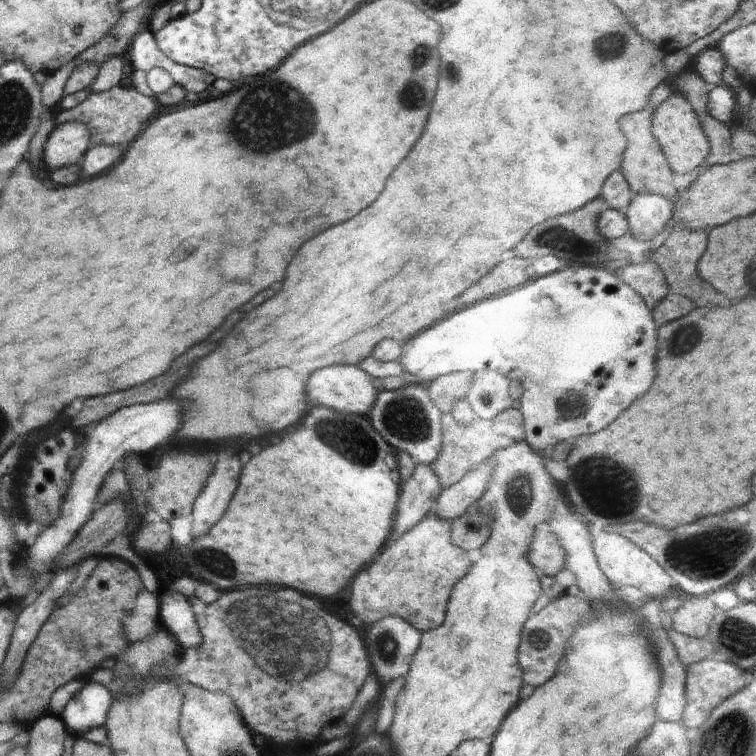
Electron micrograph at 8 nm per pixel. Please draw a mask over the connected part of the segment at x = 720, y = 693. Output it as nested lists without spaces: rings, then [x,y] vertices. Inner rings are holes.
[[[702,660],[702,662],[694,664],[694,666],[690,666],[688,680],[686,680],[688,706],[686,706],[686,712],[684,712],[684,724],[688,728],[698,728],[720,702],[724,702],[728,696],[732,696],[734,692],[742,690],[744,686],[746,686],[744,672],[738,666],[734,666],[732,662]]]

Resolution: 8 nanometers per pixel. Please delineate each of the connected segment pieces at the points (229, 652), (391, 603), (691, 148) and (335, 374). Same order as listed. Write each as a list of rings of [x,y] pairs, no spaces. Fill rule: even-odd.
[[[264,586],[228,590],[195,617],[202,630],[202,642],[196,650],[184,650],[184,658],[174,668],[176,680],[192,682],[206,690],[228,692],[246,724],[280,744],[316,738],[326,722],[346,714],[370,674],[370,658],[358,630],[328,614],[318,600],[302,596],[298,590],[268,590]]]
[[[430,518],[408,534],[394,538],[382,554],[352,582],[350,608],[356,616],[400,616],[420,632],[438,628],[444,620],[446,600],[454,584],[466,576],[470,560],[466,552],[450,542],[446,522]]]
[[[672,94],[664,104],[660,104],[660,108],[654,112],[652,116],[652,132],[658,138],[662,152],[666,154],[666,160],[670,164],[670,168],[676,174],[690,174],[696,168],[702,166],[704,158],[708,156],[710,144],[702,132],[702,128],[698,126],[698,116],[694,114],[690,102],[680,96],[680,94]]]
[[[340,364],[326,366],[326,368],[320,368],[318,372],[312,372],[308,378],[310,404],[322,404],[340,412],[364,416],[364,414],[369,414],[376,397],[376,388],[372,384],[372,378],[356,366],[340,366]]]

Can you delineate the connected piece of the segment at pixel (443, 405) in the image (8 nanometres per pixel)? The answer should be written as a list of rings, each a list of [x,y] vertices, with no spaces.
[[[472,374],[442,375],[436,382],[426,385],[431,401],[439,408],[442,414],[450,413],[454,402],[467,397],[468,389],[472,384]]]

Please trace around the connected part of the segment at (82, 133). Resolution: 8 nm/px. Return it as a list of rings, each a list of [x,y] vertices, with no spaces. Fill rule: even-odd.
[[[81,122],[62,123],[48,135],[44,162],[50,170],[76,164],[90,146],[87,126]]]

